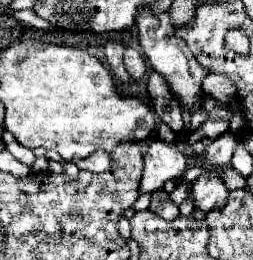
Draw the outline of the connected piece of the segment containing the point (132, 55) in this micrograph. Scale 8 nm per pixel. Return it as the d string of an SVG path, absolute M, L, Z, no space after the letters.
M128 47L128 49L126 49L126 71L130 73L130 77L132 77L134 81L144 79L146 71L148 71L144 57L142 57L134 47Z

